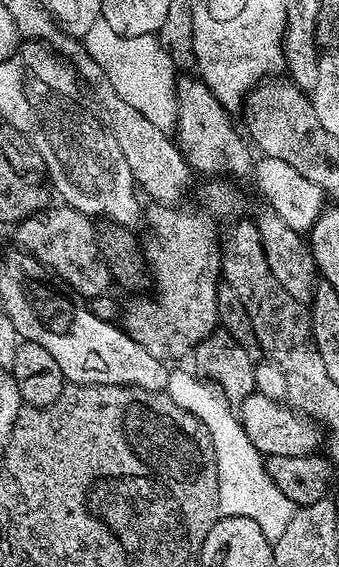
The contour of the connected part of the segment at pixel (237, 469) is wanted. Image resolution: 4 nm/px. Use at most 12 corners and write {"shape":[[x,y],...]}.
{"shape":[[192,371],[166,392],[216,456],[220,513],[277,541],[294,506],[233,406]]}

